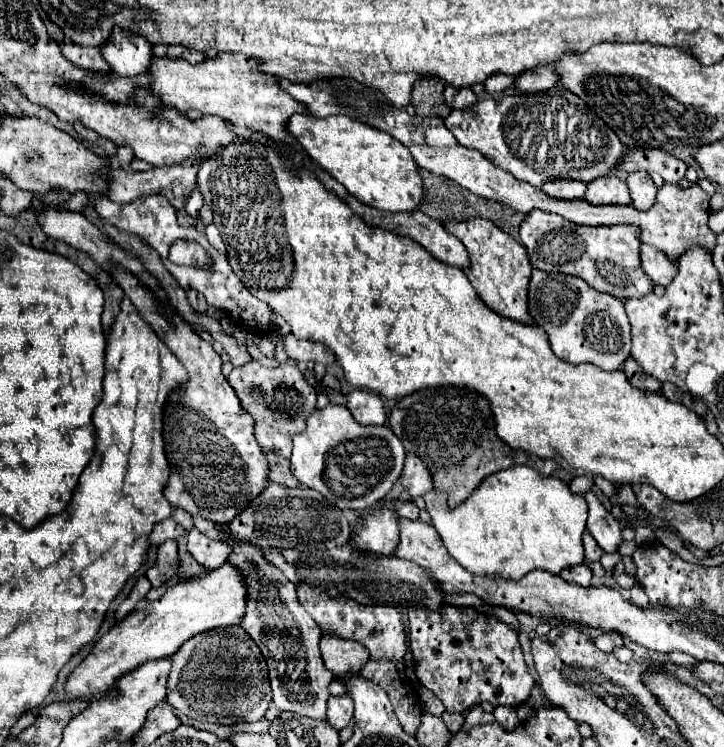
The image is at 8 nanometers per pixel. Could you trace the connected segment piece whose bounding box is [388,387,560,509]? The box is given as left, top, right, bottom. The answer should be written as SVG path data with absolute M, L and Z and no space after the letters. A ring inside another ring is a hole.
M436 387L416 391L414 395L408 395L394 405L388 423L394 435L402 441L404 449L418 455L428 467L432 473L434 491L448 495L450 509L464 501L484 477L500 469L518 463L530 463L542 475L552 475L556 469L560 469L556 463L536 457L530 457L530 461L518 459L518 453L498 439L488 401L466 387Z

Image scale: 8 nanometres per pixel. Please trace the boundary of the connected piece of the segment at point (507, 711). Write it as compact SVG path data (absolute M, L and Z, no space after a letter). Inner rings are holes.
M498 705L494 707L494 717L498 719L498 723L504 727L504 729L516 729L520 725L520 717L516 713L516 707L506 707L506 705Z

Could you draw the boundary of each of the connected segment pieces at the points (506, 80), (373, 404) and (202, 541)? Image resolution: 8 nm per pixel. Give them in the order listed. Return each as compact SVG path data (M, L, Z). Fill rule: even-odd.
M494 73L494 75L490 75L488 79L486 79L486 91L488 93L498 93L498 91L502 91L502 89L508 89L508 87L512 87L512 83L514 83L514 77L512 75L504 75L504 73Z
M354 389L348 395L348 405L354 419L362 425L384 425L386 423L386 411L382 405L380 395L366 391L366 389Z
M190 529L188 531L188 551L194 555L194 559L202 567L212 571L212 569L222 567L228 561L228 555L232 549L222 541L208 539L198 529Z

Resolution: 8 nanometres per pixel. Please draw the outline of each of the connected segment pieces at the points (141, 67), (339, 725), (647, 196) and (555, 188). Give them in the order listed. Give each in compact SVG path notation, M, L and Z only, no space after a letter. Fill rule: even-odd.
M114 27L108 41L100 45L100 53L112 71L120 77L132 77L148 71L152 59L152 47L142 35Z
M348 695L328 699L328 723L336 727L336 731L344 729L350 723L352 711L354 711L354 703Z
M644 171L630 173L626 183L628 183L630 195L632 195L632 205L636 209L644 211L644 209L650 209L654 205L654 201L656 201L656 185L652 183L648 173L644 173Z
M568 179L544 183L542 189L550 197L556 197L556 199L584 199L584 195L586 195L586 185L584 183L580 183L580 181L568 181Z

